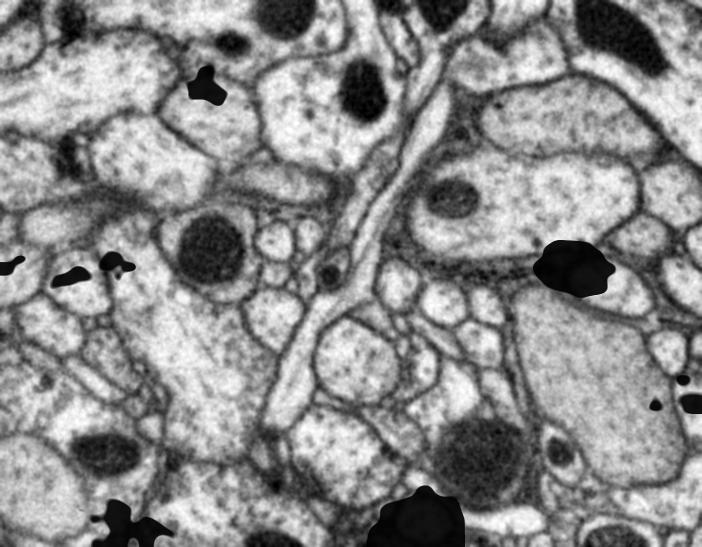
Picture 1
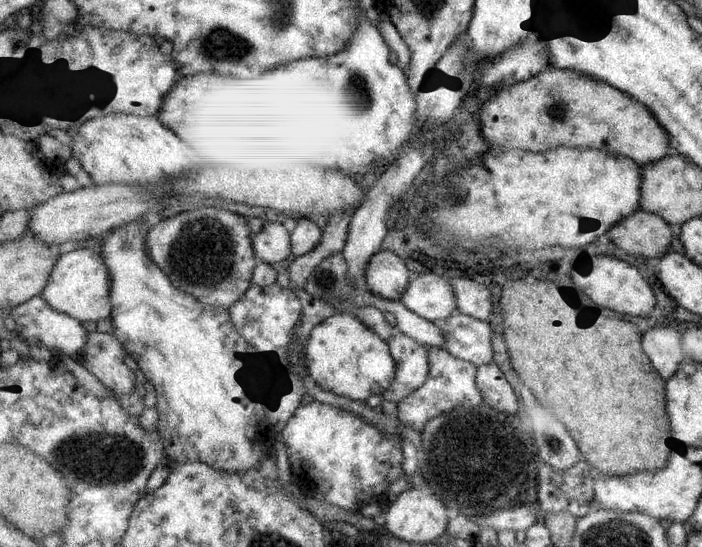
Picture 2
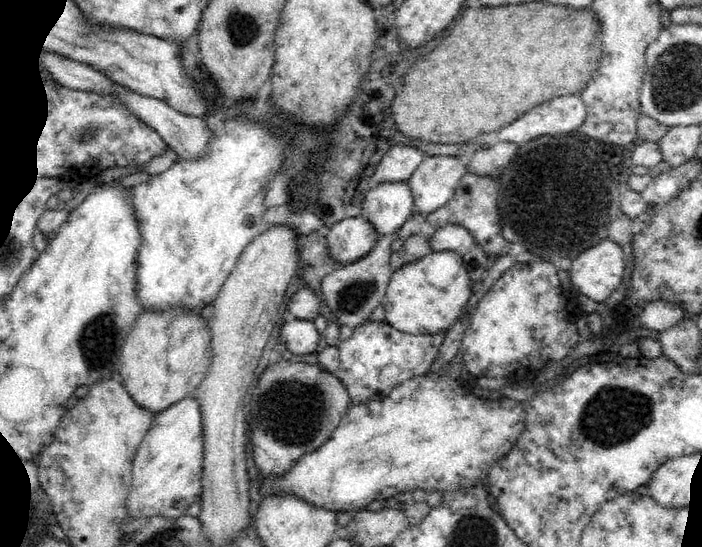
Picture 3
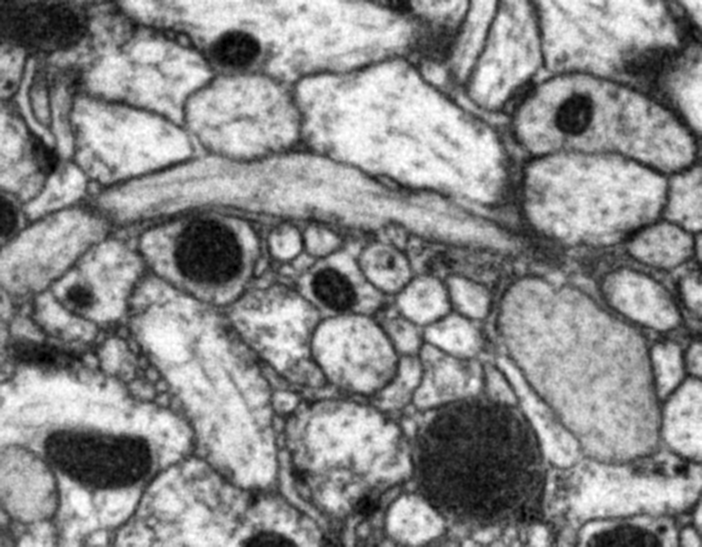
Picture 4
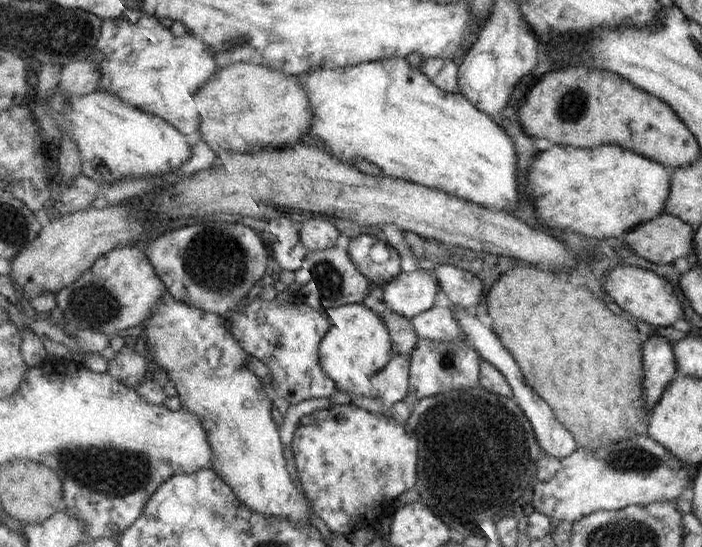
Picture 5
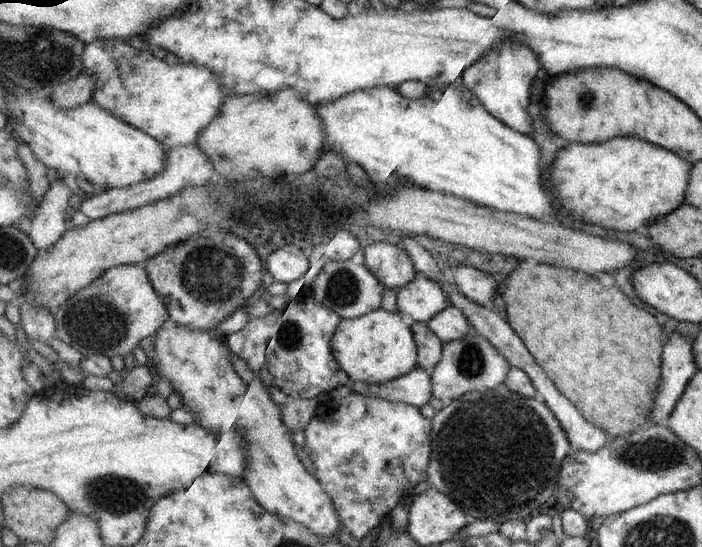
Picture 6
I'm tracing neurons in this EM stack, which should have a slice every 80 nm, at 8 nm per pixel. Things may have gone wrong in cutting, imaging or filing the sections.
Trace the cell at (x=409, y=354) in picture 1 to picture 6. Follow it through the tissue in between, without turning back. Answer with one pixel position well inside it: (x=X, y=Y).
(x=416, y=388)

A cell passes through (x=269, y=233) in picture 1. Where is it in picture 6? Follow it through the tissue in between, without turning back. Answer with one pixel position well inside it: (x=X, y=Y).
(x=287, y=264)

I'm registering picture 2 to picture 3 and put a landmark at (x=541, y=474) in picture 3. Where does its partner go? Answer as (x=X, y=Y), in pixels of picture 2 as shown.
(x=201, y=510)

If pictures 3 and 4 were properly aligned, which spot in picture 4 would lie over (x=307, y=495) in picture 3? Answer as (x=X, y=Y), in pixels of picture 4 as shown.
(x=130, y=286)

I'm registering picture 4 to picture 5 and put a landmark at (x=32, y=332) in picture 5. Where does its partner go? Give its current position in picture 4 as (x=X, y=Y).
(x=26, y=323)

